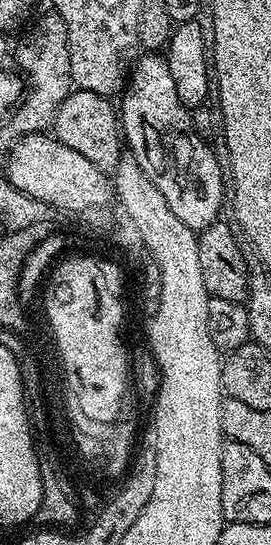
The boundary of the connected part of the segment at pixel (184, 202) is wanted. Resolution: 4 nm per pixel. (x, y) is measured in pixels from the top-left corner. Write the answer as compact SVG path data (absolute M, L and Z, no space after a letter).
M147 51L136 60L129 84L121 94L121 137L130 156L165 195L173 215L190 229L202 231L220 220L225 174L210 145L195 134L192 114L177 99L177 86L169 75L166 56Z

